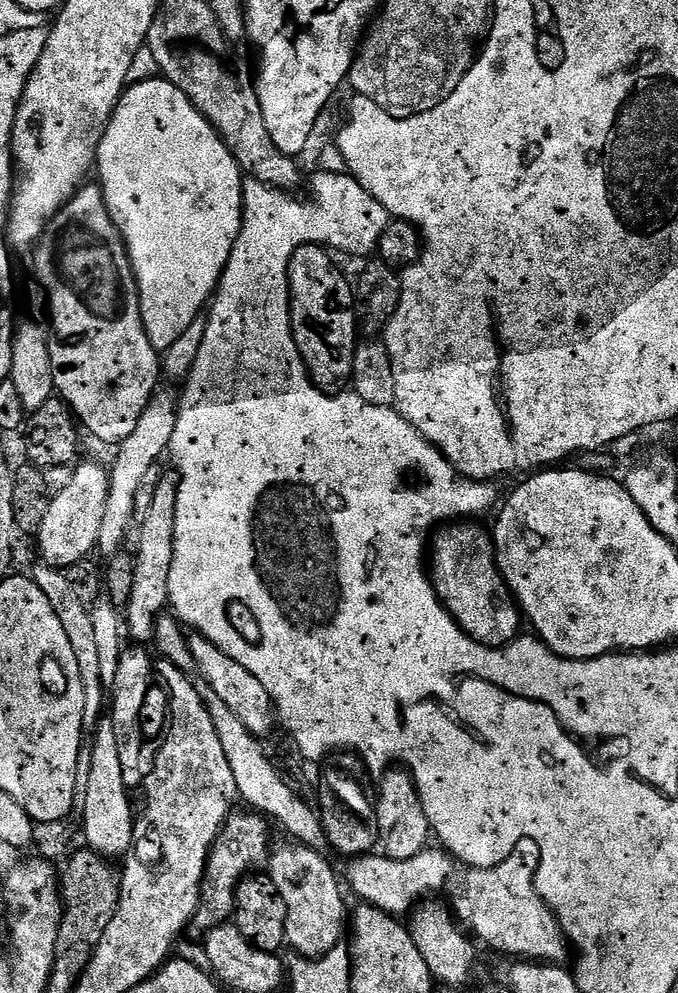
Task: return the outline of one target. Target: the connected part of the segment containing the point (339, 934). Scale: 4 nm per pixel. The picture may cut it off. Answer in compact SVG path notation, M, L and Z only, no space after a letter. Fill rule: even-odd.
M303 844L293 845L277 851L279 865L274 873L289 910L287 943L302 952L303 957L319 958L343 941L340 939L344 936L345 889L337 869L336 872L332 869L323 851Z

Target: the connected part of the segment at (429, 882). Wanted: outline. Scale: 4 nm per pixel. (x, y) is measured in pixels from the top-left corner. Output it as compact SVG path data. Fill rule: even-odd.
M429 846L409 860L393 860L387 854L378 855L351 857L344 872L342 868L342 876L347 887L352 887L363 903L373 904L397 918L403 917L403 912L411 913L425 898L435 897L435 892L444 892L447 888L452 892L458 891L464 880L465 869L440 846Z

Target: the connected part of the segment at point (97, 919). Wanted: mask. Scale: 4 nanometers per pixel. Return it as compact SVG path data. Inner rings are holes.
M80 850L71 857L72 865L62 876L62 895L64 898L64 922L60 927L59 951L68 960L88 962L102 941L106 928L115 918L115 912L122 899L122 884L116 872L100 856Z

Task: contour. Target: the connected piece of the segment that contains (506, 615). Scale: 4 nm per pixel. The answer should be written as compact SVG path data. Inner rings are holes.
M456 522L439 529L430 552L430 576L444 607L472 639L480 644L503 646L521 635L522 609L504 583L497 545L492 545L487 530L476 524L479 523Z

